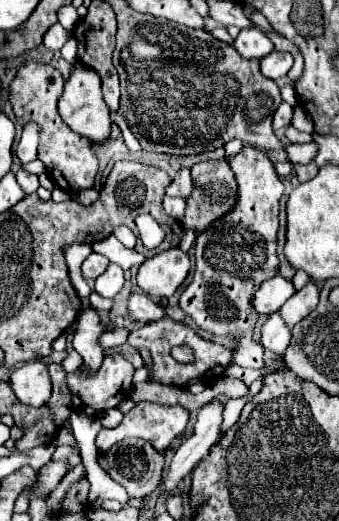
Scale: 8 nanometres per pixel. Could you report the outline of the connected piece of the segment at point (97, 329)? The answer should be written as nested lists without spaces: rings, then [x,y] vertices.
[[[87,308],[79,314],[79,326],[75,330],[73,338],[73,348],[79,352],[83,358],[79,366],[81,376],[91,376],[103,360],[103,350],[97,344],[97,338],[103,334],[103,326],[99,324],[99,316],[93,308]]]

